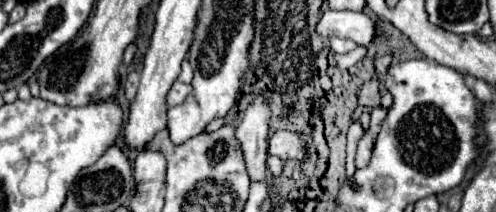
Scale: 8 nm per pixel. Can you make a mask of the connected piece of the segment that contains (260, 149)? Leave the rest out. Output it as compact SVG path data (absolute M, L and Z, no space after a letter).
M256 96L256 100L248 106L242 122L236 128L236 140L240 142L250 182L260 182L266 178L268 120L270 120L268 102L262 96Z

